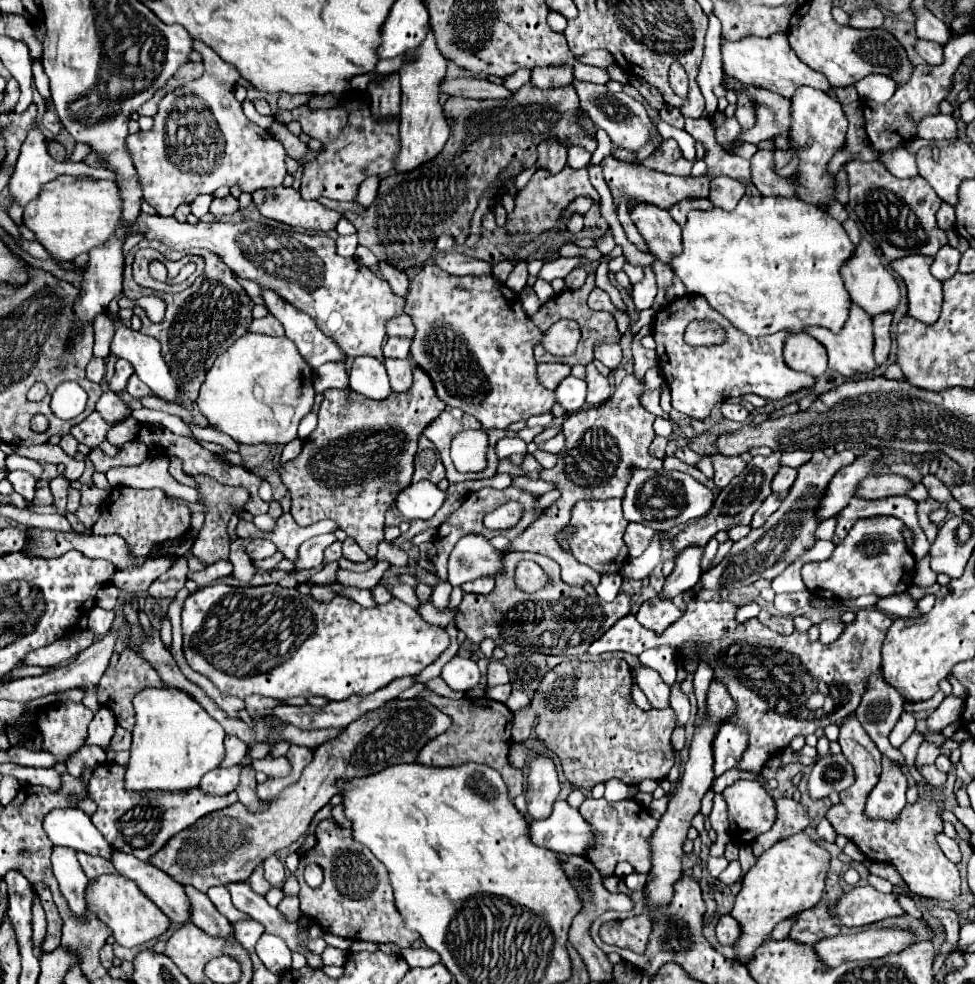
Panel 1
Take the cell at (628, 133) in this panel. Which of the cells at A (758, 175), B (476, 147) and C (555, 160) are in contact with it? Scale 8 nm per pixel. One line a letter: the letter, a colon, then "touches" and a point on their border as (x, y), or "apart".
A: apart
B: touches (577, 96)
C: apart

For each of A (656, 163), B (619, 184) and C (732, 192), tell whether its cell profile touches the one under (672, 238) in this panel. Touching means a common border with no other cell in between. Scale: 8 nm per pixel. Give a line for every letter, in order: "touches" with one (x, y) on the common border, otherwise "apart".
A: apart
B: touches (653, 205)
C: apart

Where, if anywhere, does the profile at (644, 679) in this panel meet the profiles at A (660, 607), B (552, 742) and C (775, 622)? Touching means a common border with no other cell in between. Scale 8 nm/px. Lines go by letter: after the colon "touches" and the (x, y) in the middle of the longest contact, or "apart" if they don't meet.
A: apart
B: touches (631, 675)
C: apart

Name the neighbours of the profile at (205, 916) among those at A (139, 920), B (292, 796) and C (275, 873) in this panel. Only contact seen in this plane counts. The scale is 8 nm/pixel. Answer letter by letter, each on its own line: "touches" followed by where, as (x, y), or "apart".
A: apart
B: touches (195, 888)
C: apart

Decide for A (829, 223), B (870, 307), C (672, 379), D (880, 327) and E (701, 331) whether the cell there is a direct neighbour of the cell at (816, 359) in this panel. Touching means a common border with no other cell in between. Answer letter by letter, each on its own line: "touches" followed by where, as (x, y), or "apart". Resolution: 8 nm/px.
A: touches (796, 333)
B: apart
C: touches (791, 367)
D: apart
E: apart

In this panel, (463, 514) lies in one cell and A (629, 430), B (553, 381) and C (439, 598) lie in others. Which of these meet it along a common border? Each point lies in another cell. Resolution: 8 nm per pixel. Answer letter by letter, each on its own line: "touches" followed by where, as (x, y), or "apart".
A: touches (529, 525)
B: apart
C: touches (440, 578)

